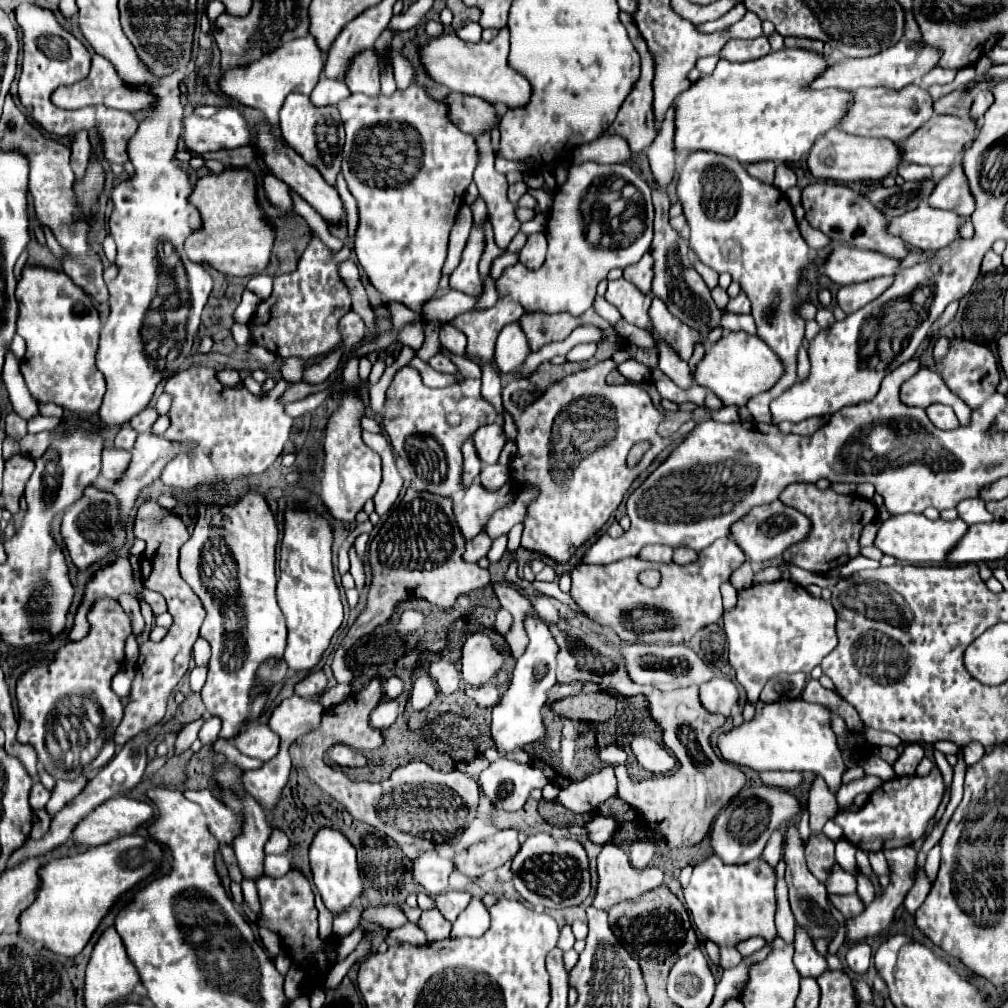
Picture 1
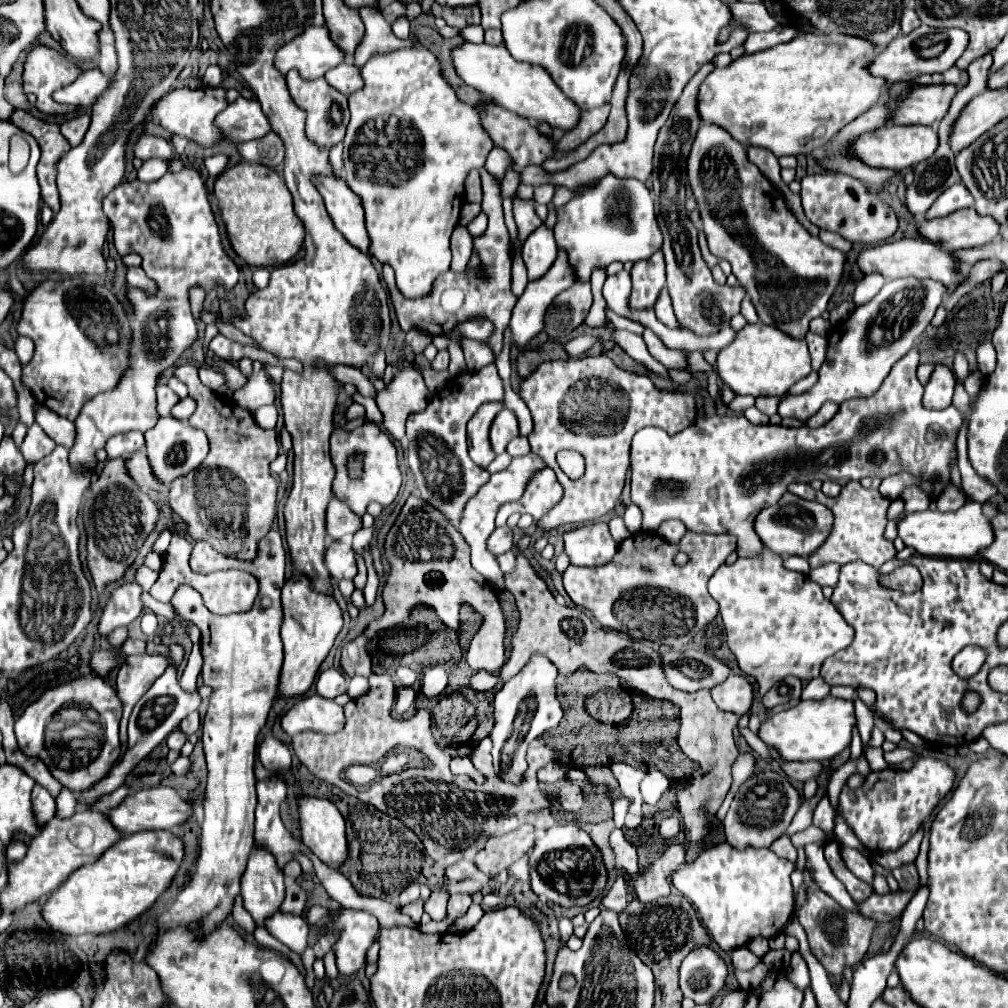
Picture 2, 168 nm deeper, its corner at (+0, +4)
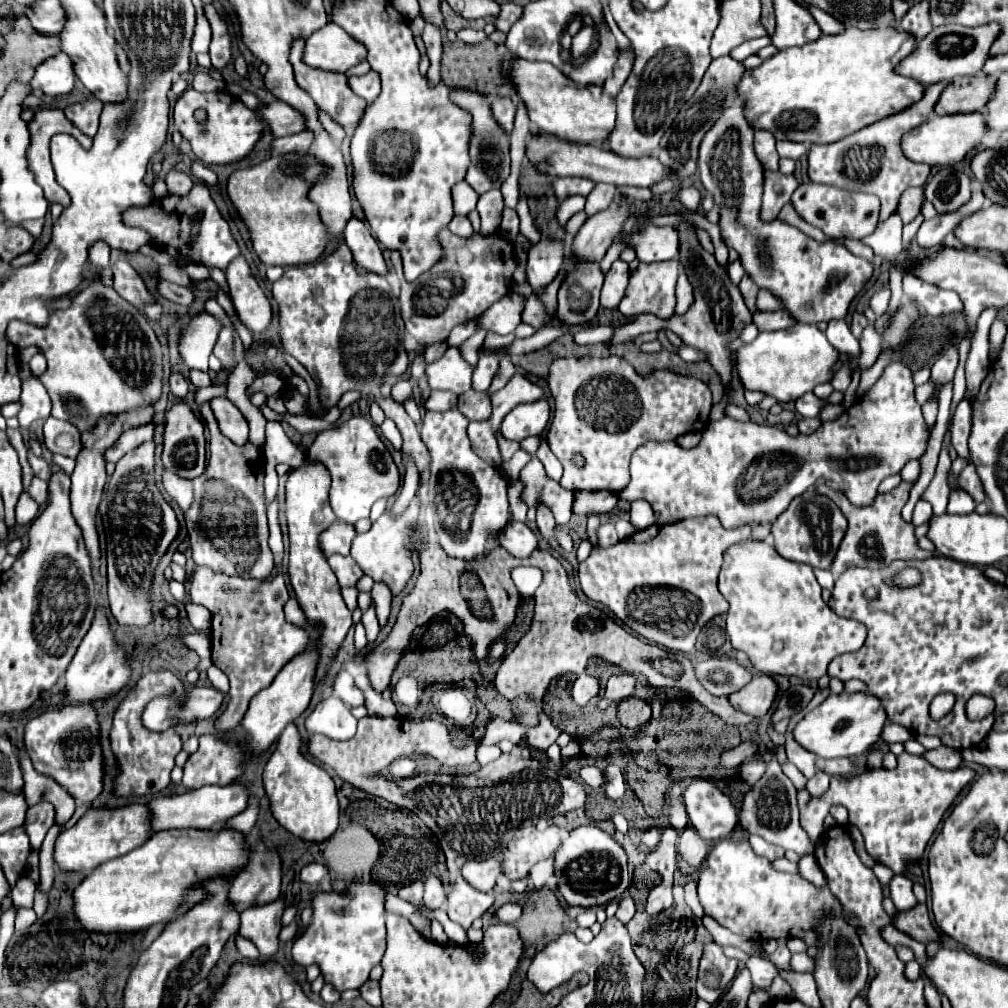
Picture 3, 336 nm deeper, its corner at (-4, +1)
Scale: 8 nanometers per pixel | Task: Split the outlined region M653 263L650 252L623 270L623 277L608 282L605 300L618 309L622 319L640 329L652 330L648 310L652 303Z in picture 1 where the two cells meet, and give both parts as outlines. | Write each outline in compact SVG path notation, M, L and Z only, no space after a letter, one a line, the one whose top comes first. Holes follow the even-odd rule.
M644 253L639 261L624 268L623 278L637 286L642 293L652 296L653 263L651 253Z
M623 277L610 280L608 284L604 298L611 306L618 309L622 319L640 329L652 330L648 310L653 296L642 293L637 286Z

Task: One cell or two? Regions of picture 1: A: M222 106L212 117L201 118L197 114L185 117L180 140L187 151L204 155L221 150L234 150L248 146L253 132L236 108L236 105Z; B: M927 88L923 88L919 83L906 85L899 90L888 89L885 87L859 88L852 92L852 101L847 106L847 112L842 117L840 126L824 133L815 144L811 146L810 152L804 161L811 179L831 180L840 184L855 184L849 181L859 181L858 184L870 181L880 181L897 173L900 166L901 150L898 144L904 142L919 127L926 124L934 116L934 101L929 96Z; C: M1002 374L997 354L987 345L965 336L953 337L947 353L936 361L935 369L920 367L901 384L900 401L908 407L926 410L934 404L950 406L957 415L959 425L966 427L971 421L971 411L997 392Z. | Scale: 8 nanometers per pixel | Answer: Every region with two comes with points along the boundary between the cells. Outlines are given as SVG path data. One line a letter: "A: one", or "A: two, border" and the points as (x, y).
A: one
B: two, border (838, 127), (853, 135), (876, 138), (885, 137), (898, 143)
C: two, border (936, 368), (944, 384), (971, 410)

